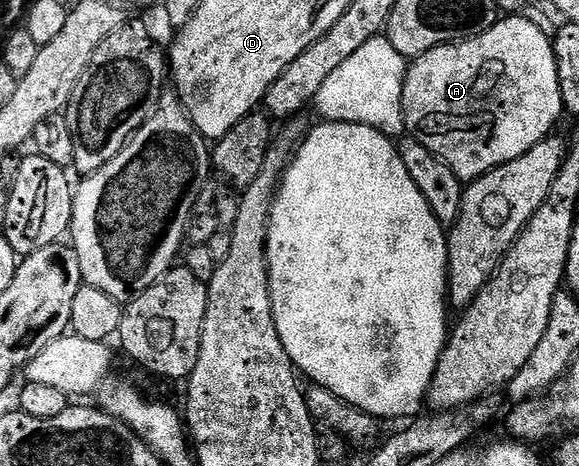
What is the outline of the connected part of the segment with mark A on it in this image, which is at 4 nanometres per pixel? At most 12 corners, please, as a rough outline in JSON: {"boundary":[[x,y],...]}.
{"boundary":[[502,17],[406,68],[406,130],[463,181],[563,118],[551,36]]}

